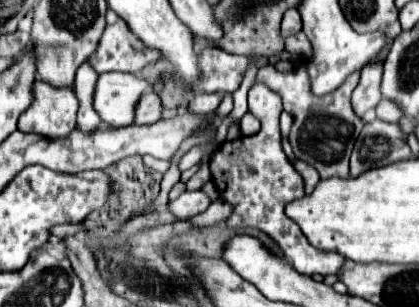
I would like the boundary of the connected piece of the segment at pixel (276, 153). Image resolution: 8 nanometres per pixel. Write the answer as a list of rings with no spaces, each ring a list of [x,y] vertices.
[[[255,84],[248,92],[248,110],[261,122],[261,130],[253,136],[223,142],[211,154],[211,178],[219,190],[219,196],[233,206],[231,216],[225,220],[229,228],[257,228],[265,232],[285,254],[299,274],[337,274],[343,256],[325,252],[309,244],[301,228],[285,214],[285,206],[297,198],[303,198],[301,174],[287,160],[281,146],[279,114],[283,112],[283,100],[265,84]]]

